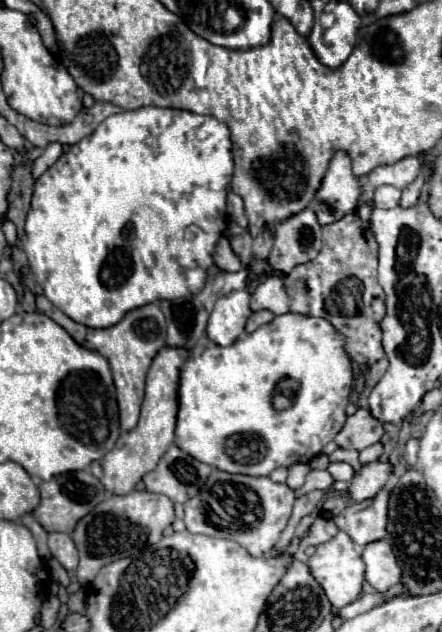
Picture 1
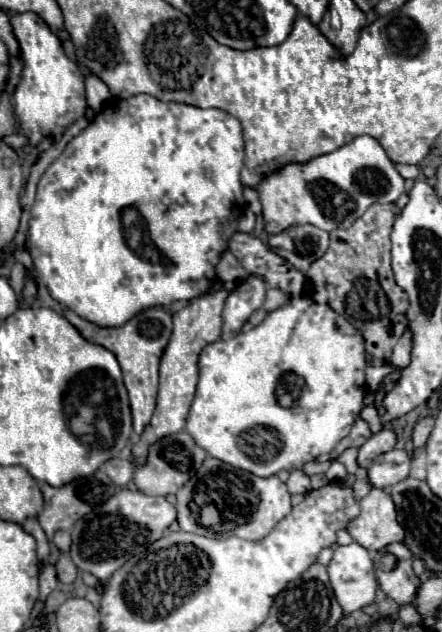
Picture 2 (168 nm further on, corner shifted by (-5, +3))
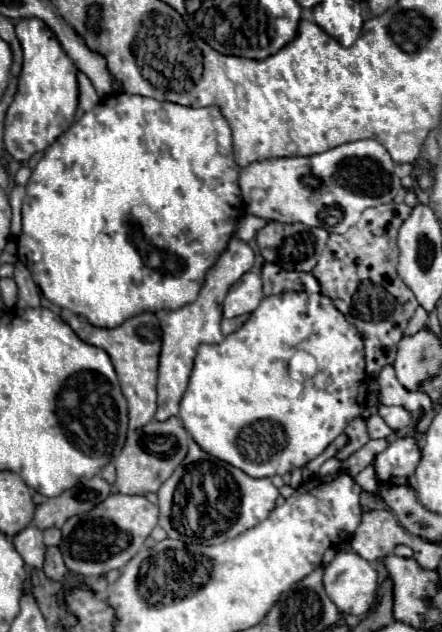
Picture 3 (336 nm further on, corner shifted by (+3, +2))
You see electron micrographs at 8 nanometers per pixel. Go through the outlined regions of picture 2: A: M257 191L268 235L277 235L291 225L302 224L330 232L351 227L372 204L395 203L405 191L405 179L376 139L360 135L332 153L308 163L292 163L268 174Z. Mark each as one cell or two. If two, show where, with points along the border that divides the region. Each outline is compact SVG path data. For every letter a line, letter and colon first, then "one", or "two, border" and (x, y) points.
A: one

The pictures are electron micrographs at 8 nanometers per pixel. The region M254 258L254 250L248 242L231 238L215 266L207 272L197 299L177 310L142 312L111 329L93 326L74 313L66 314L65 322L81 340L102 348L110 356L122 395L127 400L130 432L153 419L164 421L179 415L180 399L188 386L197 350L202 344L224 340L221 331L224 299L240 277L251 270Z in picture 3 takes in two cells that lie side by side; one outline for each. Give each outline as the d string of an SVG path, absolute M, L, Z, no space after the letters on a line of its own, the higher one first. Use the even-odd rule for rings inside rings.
M236 237L231 238L215 266L207 272L205 282L195 301L177 310L159 310L155 313L160 321L162 333L157 378L156 420L164 421L170 416L179 415L180 399L188 386L197 350L202 344L216 344L224 340L225 336L221 331L224 299L240 277L251 270L255 263L254 258L256 258L254 250L248 242Z
M142 312L123 322L116 328L100 328L89 324L74 313L66 314L65 322L78 337L110 356L116 375L119 378L122 395L127 400L129 410L129 430L133 432L155 419L157 410L157 378L161 354L160 321L152 312Z

